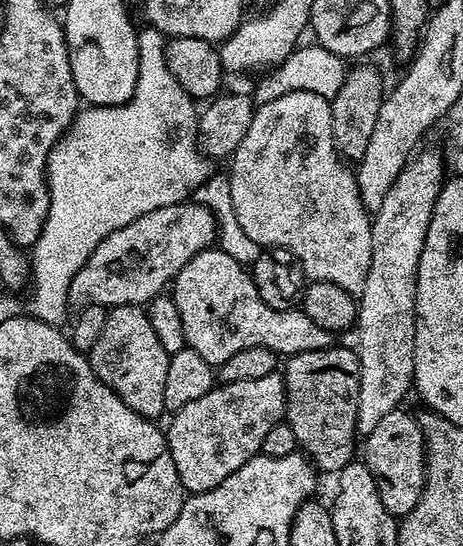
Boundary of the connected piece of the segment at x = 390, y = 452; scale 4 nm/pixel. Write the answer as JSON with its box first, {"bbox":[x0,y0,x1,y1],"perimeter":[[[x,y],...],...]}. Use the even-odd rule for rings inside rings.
{"bbox":[361,409,427,517],"perimeter":[[[396,409],[387,416],[369,433],[361,443],[361,459],[367,464],[369,473],[377,481],[377,493],[381,493],[381,502],[390,515],[402,517],[411,512],[417,505],[417,501],[423,492],[425,477],[427,476],[427,446],[421,433],[421,425],[414,414]]]}

